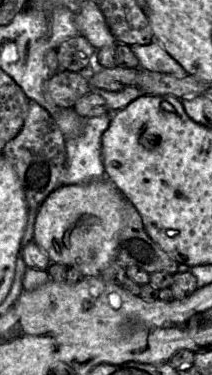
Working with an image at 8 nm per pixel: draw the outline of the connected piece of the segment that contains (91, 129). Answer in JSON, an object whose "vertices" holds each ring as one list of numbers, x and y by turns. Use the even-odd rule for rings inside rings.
{"vertices":[[111,115,88,118,79,136,65,139,68,169,63,185,75,185,106,177,102,159,102,136,110,123]]}

